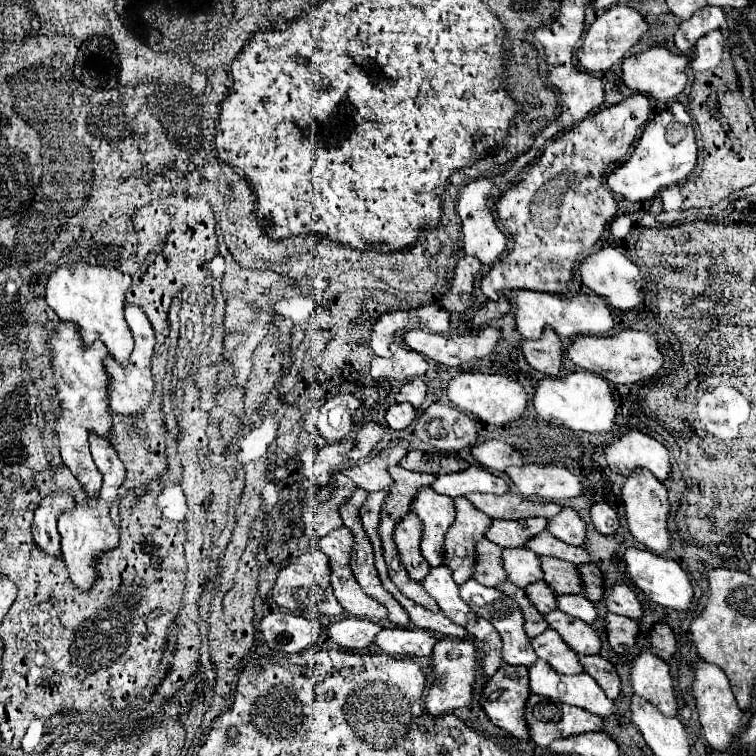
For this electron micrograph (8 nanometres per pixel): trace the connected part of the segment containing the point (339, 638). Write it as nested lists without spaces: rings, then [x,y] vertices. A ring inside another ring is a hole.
[[[343,618],[329,626],[329,638],[341,648],[365,650],[383,630],[381,624],[367,618]]]

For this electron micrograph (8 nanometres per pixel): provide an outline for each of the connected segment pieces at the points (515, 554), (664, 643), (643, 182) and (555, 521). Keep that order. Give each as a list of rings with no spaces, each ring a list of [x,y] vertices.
[[[529,548],[503,550],[503,566],[507,568],[509,580],[521,588],[543,580],[543,568],[539,564],[539,556]]]
[[[655,624],[651,630],[651,644],[657,656],[661,656],[665,662],[669,662],[675,656],[677,640],[673,630],[667,624]]]
[[[673,102],[673,106],[669,104],[645,126],[637,142],[637,148],[631,154],[631,160],[627,160],[621,168],[609,174],[607,186],[615,194],[621,194],[631,202],[653,200],[667,186],[685,182],[689,174],[697,168],[697,158],[699,158],[699,146],[691,124],[691,116],[687,114],[683,104]]]
[[[563,508],[563,512],[549,520],[549,528],[553,536],[571,544],[571,546],[585,546],[587,540],[587,524],[573,508]]]

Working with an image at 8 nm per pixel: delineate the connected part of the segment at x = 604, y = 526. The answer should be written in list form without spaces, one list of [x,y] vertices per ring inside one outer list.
[[[597,502],[591,506],[591,520],[601,534],[615,534],[621,526],[617,510],[609,502]]]

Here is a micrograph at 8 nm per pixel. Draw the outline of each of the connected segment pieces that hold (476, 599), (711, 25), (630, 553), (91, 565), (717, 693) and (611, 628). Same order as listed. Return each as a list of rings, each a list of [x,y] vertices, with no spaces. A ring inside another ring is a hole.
[[[467,580],[467,584],[461,584],[461,596],[463,600],[481,616],[485,616],[501,634],[503,638],[503,660],[511,666],[531,666],[537,662],[537,654],[531,646],[531,638],[525,634],[523,628],[523,612],[521,608],[515,604],[515,600],[511,596],[507,596],[505,592],[499,592],[499,588],[489,588],[479,584],[477,580]]]
[[[707,6],[695,12],[689,20],[681,22],[675,32],[675,46],[681,52],[691,52],[695,48],[695,42],[709,34],[711,30],[717,30],[725,24],[725,10],[717,6]]]
[[[629,548],[625,552],[625,562],[627,562],[627,572],[629,572],[633,584],[641,592],[645,592],[645,596],[649,600],[653,600],[659,606],[673,608],[673,610],[689,610],[691,608],[693,588],[691,588],[689,576],[683,572],[683,568],[677,562],[657,556],[649,550],[637,550],[637,548]]]
[[[91,434],[89,438],[93,462],[103,474],[103,486],[97,500],[89,500],[87,506],[75,506],[71,512],[63,512],[59,516],[59,534],[61,534],[61,556],[65,562],[65,568],[69,572],[69,578],[75,588],[89,590],[95,580],[99,578],[97,570],[97,558],[101,558],[105,552],[115,550],[119,546],[119,488],[125,480],[125,468],[121,460],[115,454],[115,448],[111,442],[97,438]]]
[[[701,662],[697,666],[697,672],[695,672],[693,694],[695,694],[695,702],[697,702],[697,710],[699,710],[699,722],[703,726],[707,742],[717,752],[725,752],[729,748],[731,740],[739,734],[739,730],[741,730],[741,716],[743,716],[743,712],[739,710],[739,706],[735,702],[735,696],[733,696],[733,690],[729,686],[727,676],[723,674],[723,670],[719,666]]]
[[[607,614],[607,640],[617,654],[631,650],[639,636],[639,624],[619,614]]]

